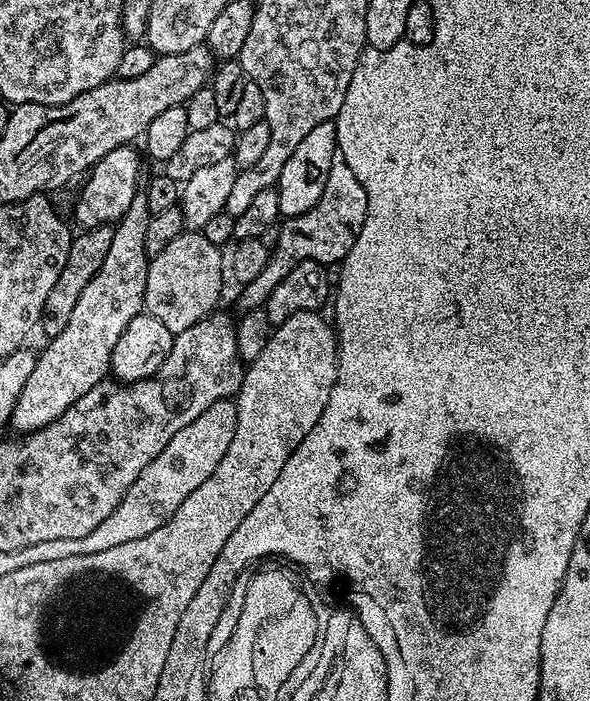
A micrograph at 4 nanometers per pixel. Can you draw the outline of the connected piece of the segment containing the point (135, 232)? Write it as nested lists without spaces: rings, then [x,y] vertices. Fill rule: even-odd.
[[[137,194],[134,202],[130,202],[130,210],[116,221],[116,233],[110,241],[106,262],[102,262],[102,270],[98,270],[98,274],[90,278],[86,290],[82,290],[82,298],[78,298],[74,305],[66,330],[51,337],[47,341],[48,349],[37,355],[34,370],[30,378],[26,378],[26,386],[12,411],[10,428],[13,433],[23,434],[50,426],[50,422],[62,418],[62,414],[66,414],[66,410],[86,394],[86,390],[109,375],[114,345],[118,338],[122,338],[122,330],[126,330],[130,318],[144,308],[150,259],[144,239],[149,219],[146,195]]]

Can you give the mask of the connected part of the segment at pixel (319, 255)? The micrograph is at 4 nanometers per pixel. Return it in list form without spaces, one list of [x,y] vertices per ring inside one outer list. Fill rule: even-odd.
[[[337,158],[330,166],[330,178],[326,178],[322,198],[318,198],[316,205],[306,210],[306,214],[287,217],[279,225],[280,237],[277,238],[276,245],[271,245],[266,270],[262,270],[254,282],[239,289],[241,309],[264,308],[270,294],[274,294],[274,286],[286,278],[295,264],[313,260],[325,266],[339,265],[346,254],[350,254],[362,230],[362,222],[366,222],[366,190],[362,190],[362,182],[354,178],[354,170],[350,170],[350,166]]]

